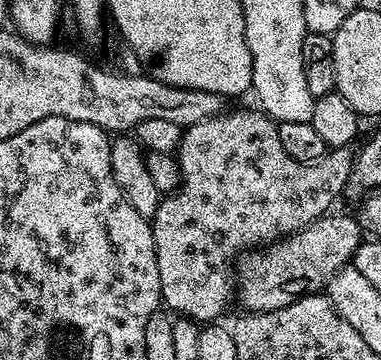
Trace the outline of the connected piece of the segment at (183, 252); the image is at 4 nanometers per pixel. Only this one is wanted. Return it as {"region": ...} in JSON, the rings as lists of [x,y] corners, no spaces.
{"region":[[[260,108],[237,109],[234,113],[222,111],[211,119],[203,119],[203,123],[195,123],[188,126],[182,132],[181,144],[175,150],[177,159],[177,168],[181,171],[181,184],[174,193],[162,196],[159,207],[155,215],[151,218],[153,227],[153,238],[155,239],[155,259],[159,263],[159,283],[161,284],[161,300],[166,310],[174,314],[187,317],[191,321],[198,323],[213,323],[218,320],[217,317],[232,302],[235,297],[235,261],[233,257],[240,258],[246,251],[256,250],[258,247],[268,247],[274,241],[279,241],[283,237],[289,237],[292,233],[299,232],[303,227],[307,227],[311,222],[318,221],[326,216],[334,208],[333,200],[344,194],[345,184],[349,181],[349,176],[353,170],[355,153],[352,148],[329,149],[325,156],[312,165],[304,165],[287,155],[283,151],[283,143],[279,143],[278,122],[274,121],[268,113]]]}

